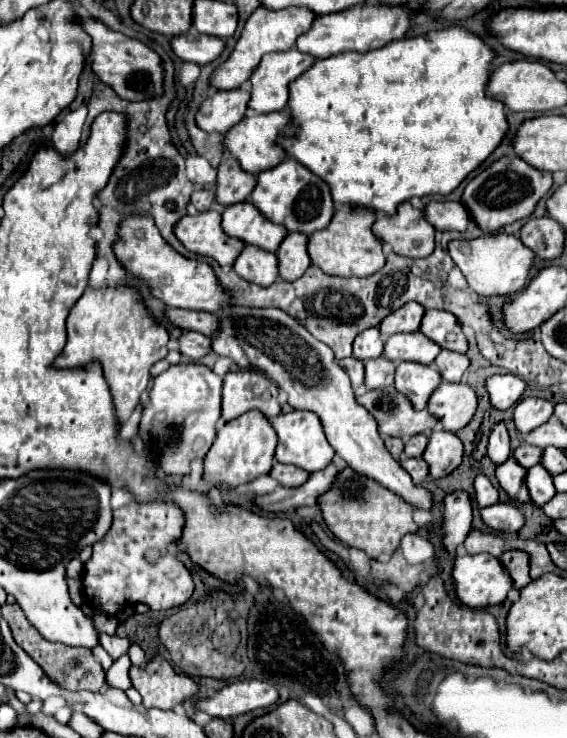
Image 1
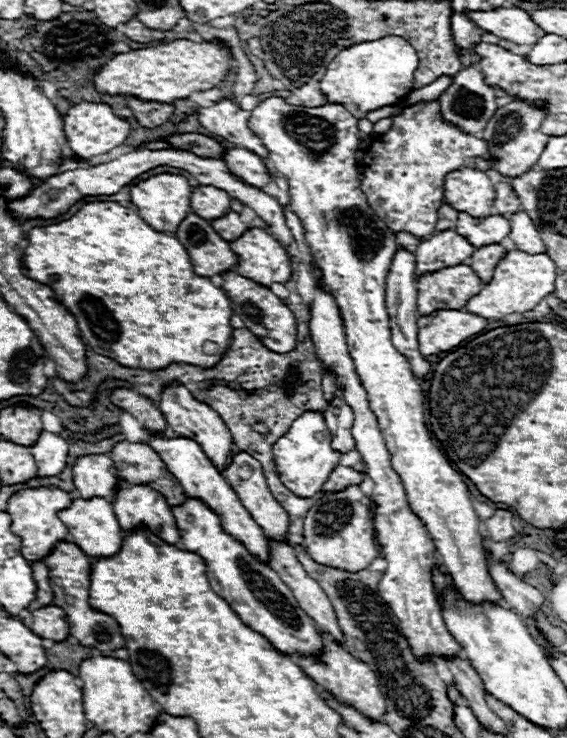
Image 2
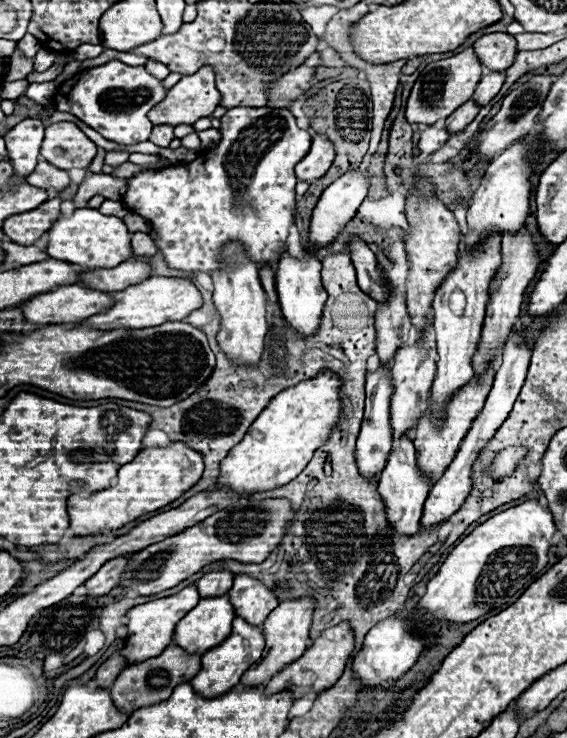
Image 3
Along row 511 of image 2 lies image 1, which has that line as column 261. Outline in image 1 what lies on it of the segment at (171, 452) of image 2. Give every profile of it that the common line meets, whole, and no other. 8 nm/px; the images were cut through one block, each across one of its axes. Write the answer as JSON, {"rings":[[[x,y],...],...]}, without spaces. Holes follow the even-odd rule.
{"rings":[[[250,200],[226,206],[222,214],[222,228],[246,244],[256,244],[270,252],[276,252],[282,238],[288,234],[284,226],[264,218]]]}

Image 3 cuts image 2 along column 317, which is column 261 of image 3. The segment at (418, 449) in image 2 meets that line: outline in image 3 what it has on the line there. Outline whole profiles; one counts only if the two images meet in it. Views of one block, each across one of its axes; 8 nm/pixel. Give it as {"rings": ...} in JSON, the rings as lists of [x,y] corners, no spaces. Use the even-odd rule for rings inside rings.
{"rings":[[[236,106],[230,108],[220,118],[220,122],[222,138],[216,148],[202,150],[198,158],[188,164],[170,166],[164,170],[136,172],[132,178],[128,178],[128,190],[122,198],[130,210],[144,216],[152,224],[156,232],[154,240],[164,252],[168,266],[192,274],[212,274],[220,266],[218,250],[230,240],[240,240],[246,246],[250,258],[260,266],[280,256],[296,206],[294,186],[298,180],[292,168],[306,156],[312,140],[310,130],[298,128],[296,118],[286,108]]]}

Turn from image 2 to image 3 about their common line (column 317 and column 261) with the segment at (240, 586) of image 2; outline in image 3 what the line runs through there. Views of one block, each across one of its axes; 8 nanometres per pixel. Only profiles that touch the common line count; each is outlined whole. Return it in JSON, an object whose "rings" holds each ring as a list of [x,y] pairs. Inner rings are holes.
{"rings":[[[236,616],[232,622],[230,636],[222,644],[202,654],[202,670],[192,678],[192,688],[196,688],[200,696],[220,696],[220,692],[228,692],[228,688],[234,688],[240,682],[242,674],[250,668],[250,664],[254,664],[262,656],[262,650],[264,650],[262,626],[248,624],[244,618]]]}

